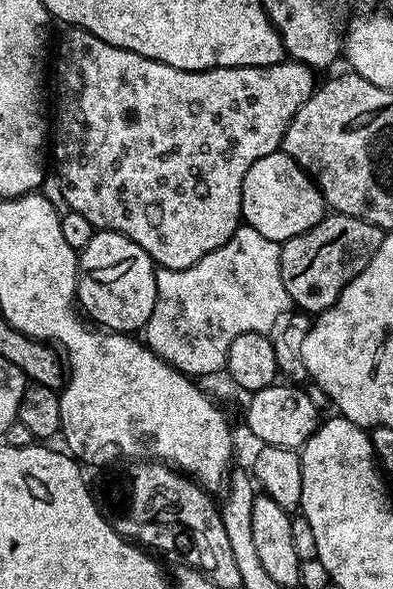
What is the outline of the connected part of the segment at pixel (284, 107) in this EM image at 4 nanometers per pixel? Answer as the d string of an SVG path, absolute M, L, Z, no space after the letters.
M70 28L65 31L67 34L58 42L58 55L54 58L54 78L58 81L58 107L54 110L54 118L52 114L52 142L54 138L54 162L58 165L58 186L62 189L62 198L67 203L69 209L80 212L80 216L88 219L88 224L94 226L95 231L111 230L117 234L128 236L128 240L132 240L136 244L140 244L140 248L144 248L144 252L148 252L148 256L164 270L183 270L192 264L196 264L204 256L208 256L208 252L212 252L216 248L220 248L234 233L238 227L243 225L242 220L242 185L244 184L244 176L248 176L248 168L252 168L252 164L256 164L256 160L260 160L269 154L279 153L282 145L282 137L288 128L288 124L292 120L292 116L296 116L296 112L304 104L304 100L308 100L308 96L314 93L316 89L316 81L314 82L315 71L309 66L305 66L302 62L293 60L283 60L276 63L275 66L229 66L228 68L216 68L215 70L181 70L180 68L172 68L163 62L152 60L148 56L140 56L136 52L128 52L124 48L116 48L112 44L108 44L104 40L100 40L100 36L92 36L92 32Z

